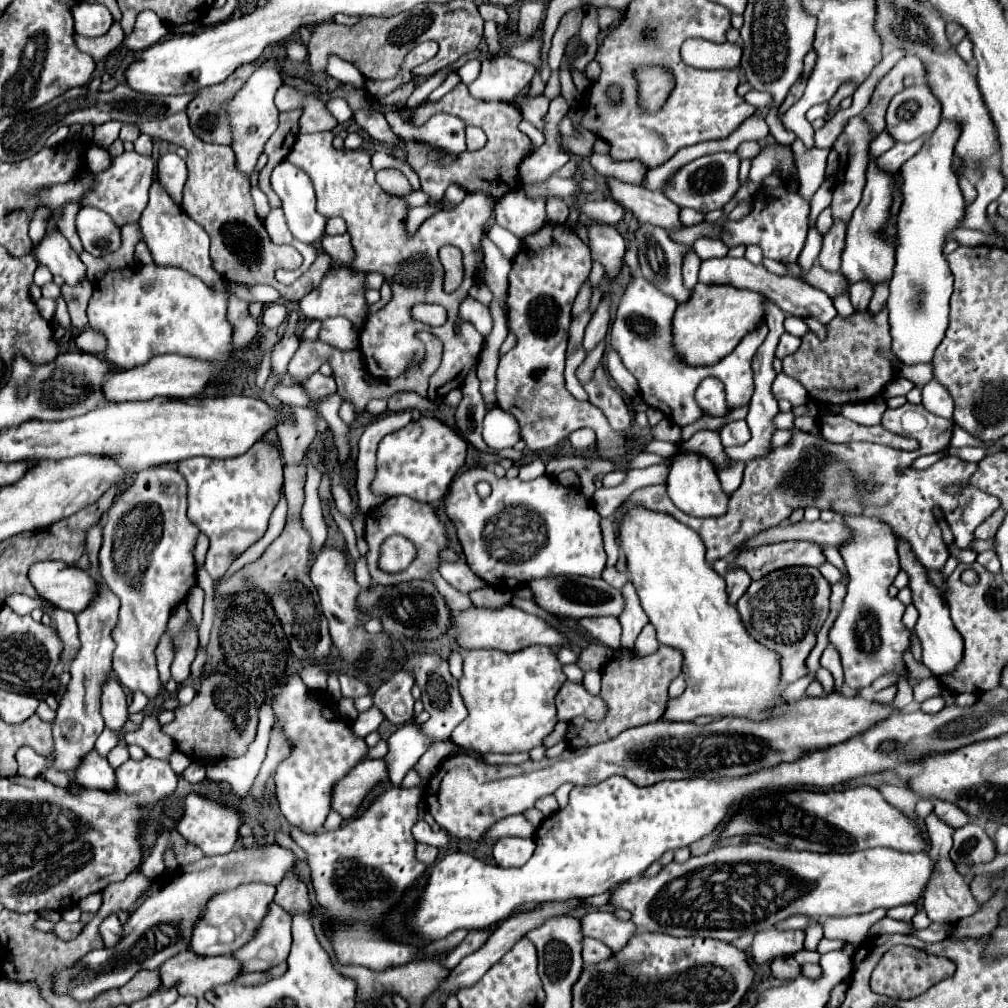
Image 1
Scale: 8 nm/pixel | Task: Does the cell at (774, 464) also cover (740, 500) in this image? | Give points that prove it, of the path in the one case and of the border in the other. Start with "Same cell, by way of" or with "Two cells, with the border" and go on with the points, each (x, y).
Same cell, by way of (773, 481), (744, 496)

